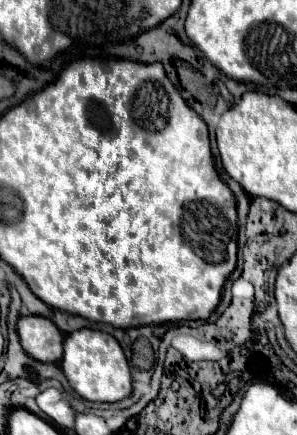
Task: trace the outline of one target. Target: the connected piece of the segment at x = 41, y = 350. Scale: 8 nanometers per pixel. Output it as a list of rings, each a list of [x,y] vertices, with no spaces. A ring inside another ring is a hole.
[[[21,316],[17,332],[23,350],[39,362],[59,362],[63,358],[63,334],[61,330],[43,316]]]

